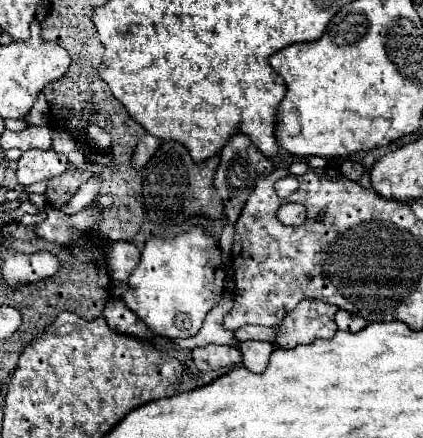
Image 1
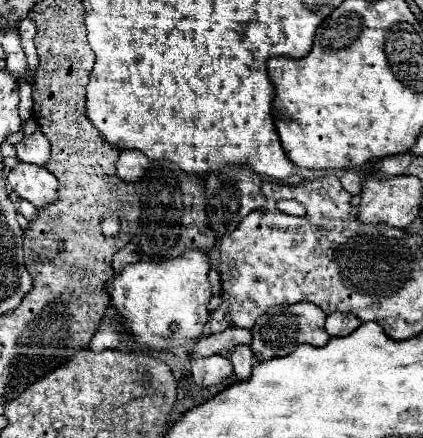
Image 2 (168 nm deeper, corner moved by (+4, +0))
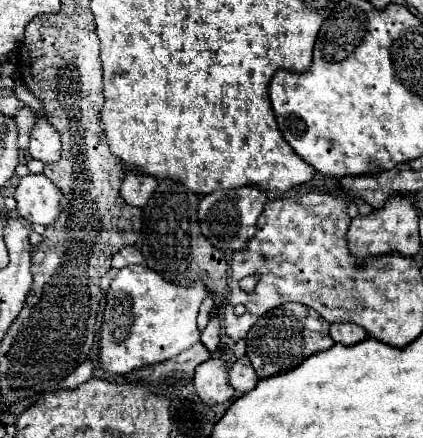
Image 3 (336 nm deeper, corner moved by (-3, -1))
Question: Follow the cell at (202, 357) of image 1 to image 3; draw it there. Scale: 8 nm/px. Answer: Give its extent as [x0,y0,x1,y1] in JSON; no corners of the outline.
[194,358,236,404]

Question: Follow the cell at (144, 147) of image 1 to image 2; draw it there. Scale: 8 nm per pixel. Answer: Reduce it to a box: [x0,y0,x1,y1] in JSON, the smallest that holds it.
[115,151,149,183]

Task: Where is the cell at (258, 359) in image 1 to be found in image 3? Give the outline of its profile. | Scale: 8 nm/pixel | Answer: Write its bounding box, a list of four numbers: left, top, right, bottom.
[228,356,258,394]

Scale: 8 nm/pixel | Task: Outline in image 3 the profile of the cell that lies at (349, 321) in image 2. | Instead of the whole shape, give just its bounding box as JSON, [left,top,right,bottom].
[330,324,368,346]

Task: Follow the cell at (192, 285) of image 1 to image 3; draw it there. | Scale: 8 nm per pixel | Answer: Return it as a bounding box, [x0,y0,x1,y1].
[100,266,208,374]

